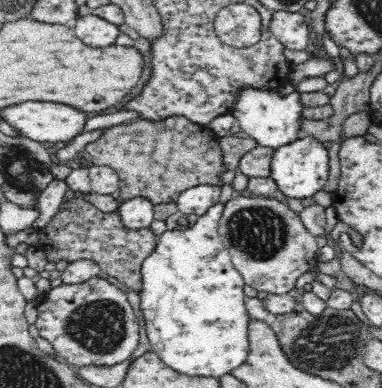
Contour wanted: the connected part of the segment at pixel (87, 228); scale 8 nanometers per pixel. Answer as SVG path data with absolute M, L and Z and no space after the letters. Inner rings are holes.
M80 196L62 201L58 212L38 231L38 240L29 248L38 249L48 262L90 260L100 271L113 276L124 293L141 291L141 266L157 245L158 236L148 228L126 228L118 210L101 212L90 201Z

